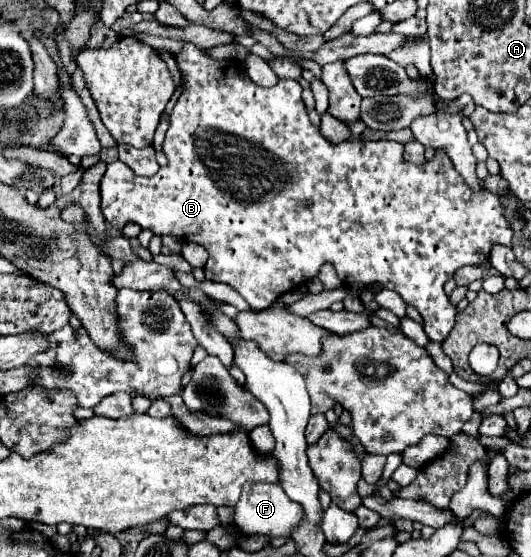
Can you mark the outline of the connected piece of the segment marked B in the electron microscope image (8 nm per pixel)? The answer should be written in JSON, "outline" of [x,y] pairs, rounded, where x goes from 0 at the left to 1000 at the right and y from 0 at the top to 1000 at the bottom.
{"outline":[[[358,74],[343,77],[343,92],[335,99],[328,99],[328,106],[339,117],[343,135],[347,135],[347,163],[343,163],[335,185],[328,189],[328,196],[320,203],[320,224],[316,224],[316,235],[313,235],[309,275],[316,282],[316,296],[301,300],[301,307],[286,318],[260,318],[260,314],[252,314],[252,307],[245,300],[230,296],[226,289],[207,293],[196,318],[192,318],[192,329],[188,329],[192,382],[196,382],[200,397],[222,415],[230,415],[237,408],[237,400],[249,397],[249,400],[260,400],[267,411],[282,411],[290,422],[328,418],[347,433],[354,429],[354,433],[384,440],[392,458],[395,458],[392,472],[384,476],[388,501],[429,508],[471,544],[471,551],[478,558],[505,555],[508,544],[520,533],[546,522],[546,515],[565,515],[580,501],[595,497],[603,479],[610,472],[621,472],[621,476],[629,476],[629,483],[633,483],[633,490],[637,490],[637,497],[644,501],[648,512],[716,508],[727,519],[738,519],[738,522],[753,526],[757,537],[768,548],[780,548],[783,558],[795,566],[802,601],[814,612],[832,616],[840,609],[840,601],[847,598],[847,591],[855,587],[855,576],[825,576],[825,540],[840,537],[836,508],[844,501],[851,501],[855,487],[874,479],[874,476],[915,472],[927,436],[960,440],[964,415],[949,415],[953,411],[949,393],[945,393],[949,382],[945,382],[945,368],[942,368],[938,354],[930,346],[915,343],[915,339],[893,350],[881,339],[881,332],[863,318],[855,296],[844,289],[836,271],[821,271],[817,289],[802,289],[798,296],[780,296],[780,293],[761,289],[761,260],[742,257],[742,253],[674,253],[670,250],[670,253],[644,253],[637,260],[621,260],[603,242],[603,235],[584,221],[573,181],[569,181],[569,153],[554,142],[531,142],[527,138],[516,156],[490,156],[463,131],[452,131],[452,113],[448,110],[441,110],[441,106],[414,106],[411,110],[392,95],[392,88],[373,84]]]}

